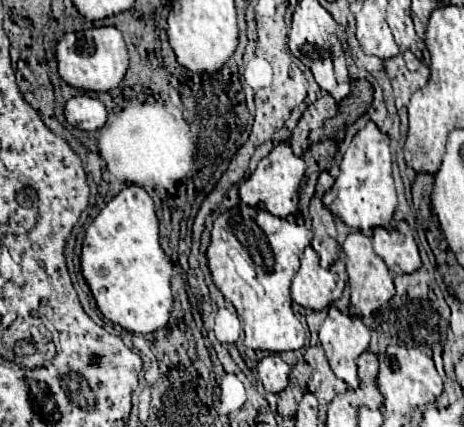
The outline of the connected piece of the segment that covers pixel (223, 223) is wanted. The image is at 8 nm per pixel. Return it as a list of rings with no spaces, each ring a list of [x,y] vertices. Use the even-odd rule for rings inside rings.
[[[237,204],[217,216],[207,248],[207,266],[215,286],[221,290],[243,320],[245,346],[261,352],[297,350],[305,344],[303,324],[291,310],[291,280],[299,270],[303,250],[313,232],[263,210],[263,206]]]

